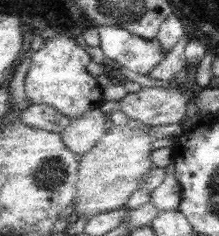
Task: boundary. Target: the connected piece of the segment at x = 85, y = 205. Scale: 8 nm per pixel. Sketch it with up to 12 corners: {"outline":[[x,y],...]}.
{"outline":[[111,127],[79,156],[81,218],[121,208],[151,169],[153,141]]}

